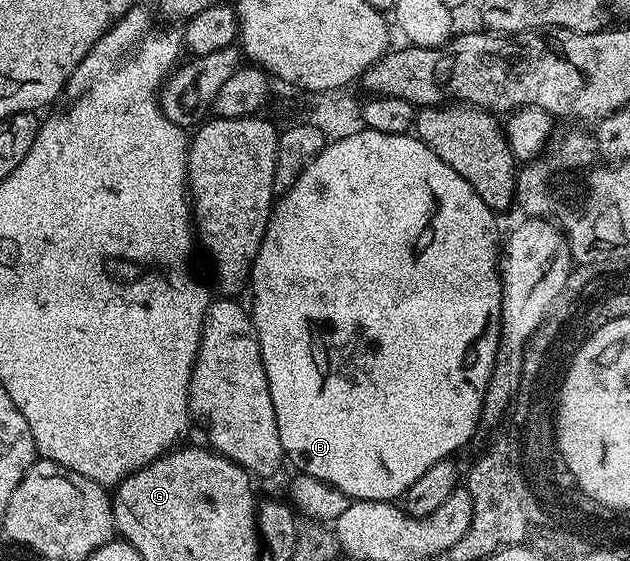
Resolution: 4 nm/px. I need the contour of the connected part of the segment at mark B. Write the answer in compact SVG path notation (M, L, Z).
M363 130L357 135L347 136L346 139L330 141L317 153L303 168L303 172L291 184L291 188L274 201L273 211L267 224L267 232L263 236L263 244L259 244L259 252L255 256L255 264L251 275L251 294L253 290L253 306L251 315L254 330L258 336L259 352L262 354L263 368L266 370L267 384L270 386L271 401L274 405L275 419L279 428L279 439L282 440L284 457L293 461L294 471L317 477L333 486L339 492L346 495L350 500L358 502L393 502L400 499L439 460L456 455L456 450L461 450L473 438L477 426L482 425L481 413L483 412L483 396L487 392L487 384L491 380L491 368L495 368L495 352L499 348L499 332L501 331L501 271L499 269L499 242L497 246L497 218L498 215L483 200L479 200L479 192L451 168L451 164L443 164L431 148L412 133L388 134L387 132L375 132Z

